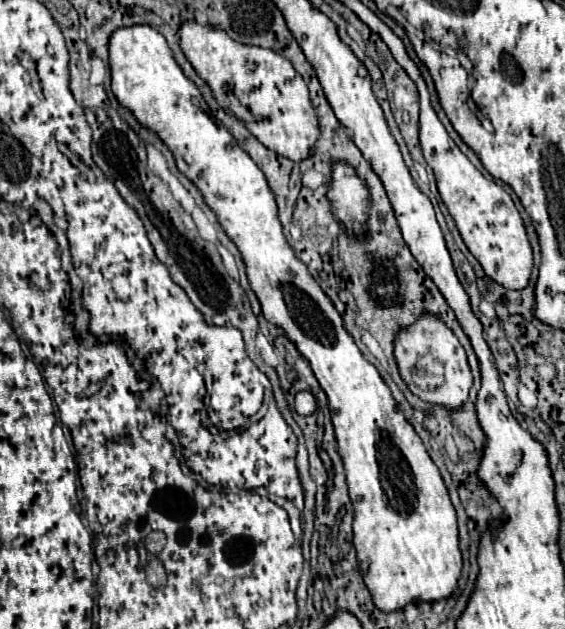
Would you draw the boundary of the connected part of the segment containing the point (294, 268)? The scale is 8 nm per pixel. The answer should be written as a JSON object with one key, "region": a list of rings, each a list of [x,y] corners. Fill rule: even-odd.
{"region":[[[136,24],[120,28],[116,34],[112,34],[110,72],[112,92],[118,102],[132,110],[142,126],[154,130],[160,136],[160,140],[174,154],[178,170],[202,192],[204,202],[218,216],[218,222],[228,238],[238,246],[246,264],[250,286],[260,300],[266,320],[280,326],[288,334],[300,354],[310,362],[320,388],[328,396],[328,408],[338,440],[338,454],[346,468],[346,484],[354,504],[354,548],[358,552],[364,584],[368,586],[374,604],[384,612],[392,612],[404,608],[408,602],[434,602],[450,596],[462,572],[462,554],[458,548],[456,510],[448,498],[446,484],[430,460],[420,436],[404,418],[404,412],[396,404],[384,378],[374,364],[362,356],[354,338],[344,328],[344,320],[334,308],[332,300],[286,242],[282,222],[278,220],[276,198],[266,182],[264,172],[256,166],[248,152],[238,146],[228,128],[210,114],[202,92],[182,72],[166,38],[152,26]]]}

